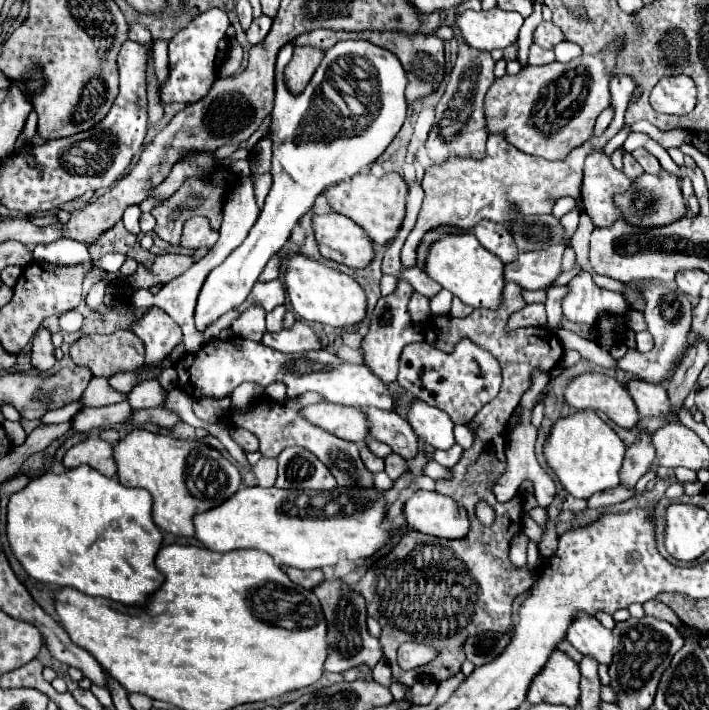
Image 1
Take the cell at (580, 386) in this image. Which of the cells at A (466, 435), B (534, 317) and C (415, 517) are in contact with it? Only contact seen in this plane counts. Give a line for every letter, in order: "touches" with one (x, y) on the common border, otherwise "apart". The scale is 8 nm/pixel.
A: apart
B: apart
C: apart

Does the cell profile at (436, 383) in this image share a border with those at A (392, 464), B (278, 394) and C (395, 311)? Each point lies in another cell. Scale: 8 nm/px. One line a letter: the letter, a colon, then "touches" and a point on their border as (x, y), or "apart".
A: apart
B: apart
C: touches (400, 355)

